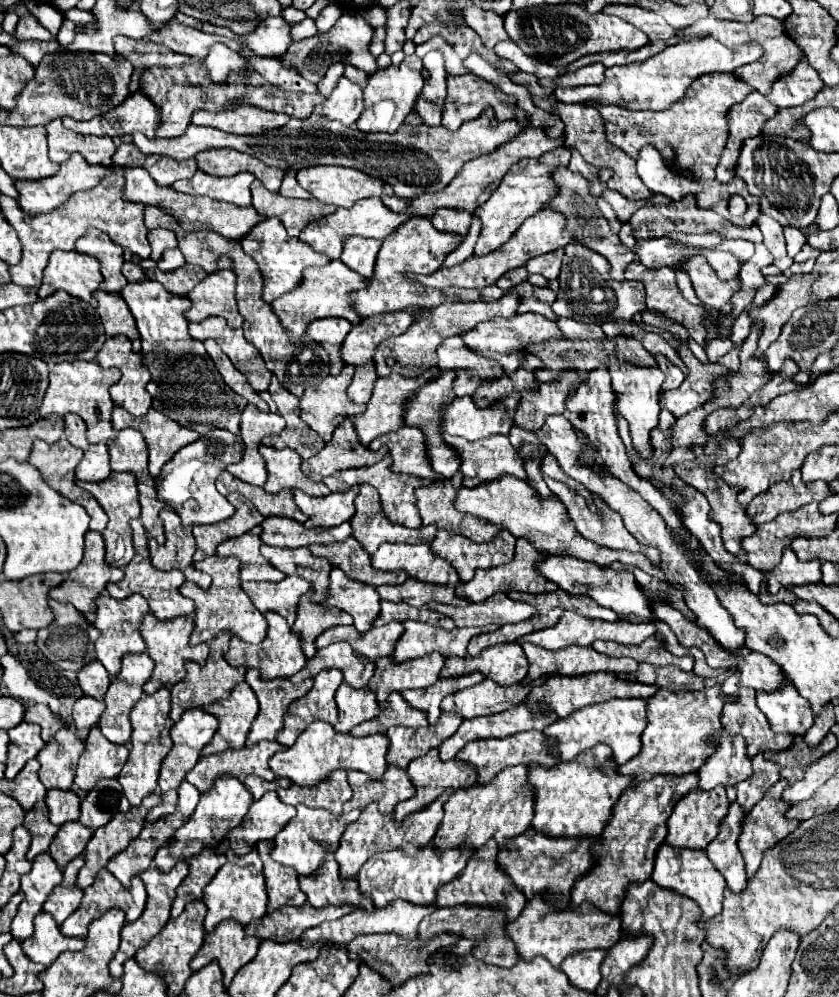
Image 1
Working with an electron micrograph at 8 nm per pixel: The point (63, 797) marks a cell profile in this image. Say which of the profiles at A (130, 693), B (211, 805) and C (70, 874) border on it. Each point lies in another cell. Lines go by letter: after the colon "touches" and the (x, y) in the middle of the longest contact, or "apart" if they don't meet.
A: apart
B: apart
C: apart

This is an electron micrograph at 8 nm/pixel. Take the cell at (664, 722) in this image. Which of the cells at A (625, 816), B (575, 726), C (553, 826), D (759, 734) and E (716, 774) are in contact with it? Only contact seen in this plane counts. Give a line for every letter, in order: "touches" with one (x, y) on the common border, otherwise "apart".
A: touches (663, 774)
B: touches (641, 735)
C: touches (624, 774)
D: touches (726, 704)
E: touches (713, 753)

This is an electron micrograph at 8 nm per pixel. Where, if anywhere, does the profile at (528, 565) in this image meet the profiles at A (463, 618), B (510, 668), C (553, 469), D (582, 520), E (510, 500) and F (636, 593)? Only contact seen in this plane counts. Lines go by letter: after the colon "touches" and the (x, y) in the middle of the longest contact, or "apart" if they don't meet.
A: touches (489, 597)
B: apart
C: apart
D: apart
E: touches (531, 542)
F: touches (544, 575)

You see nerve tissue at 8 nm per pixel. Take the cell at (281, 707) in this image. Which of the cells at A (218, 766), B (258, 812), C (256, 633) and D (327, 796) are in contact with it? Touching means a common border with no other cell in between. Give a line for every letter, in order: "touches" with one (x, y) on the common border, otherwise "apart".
A: touches (260, 741)
B: apart
C: apart
D: apart

